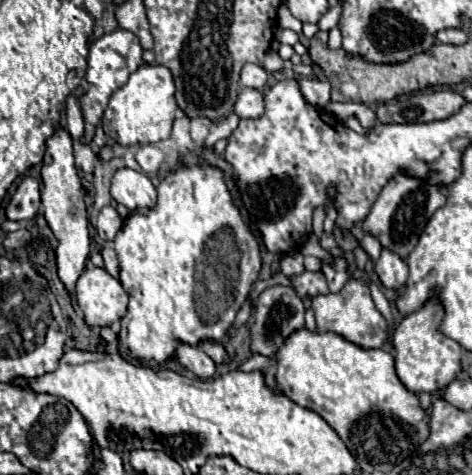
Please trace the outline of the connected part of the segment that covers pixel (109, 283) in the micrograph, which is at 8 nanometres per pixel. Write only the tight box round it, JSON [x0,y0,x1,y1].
[76,268,128,328]

